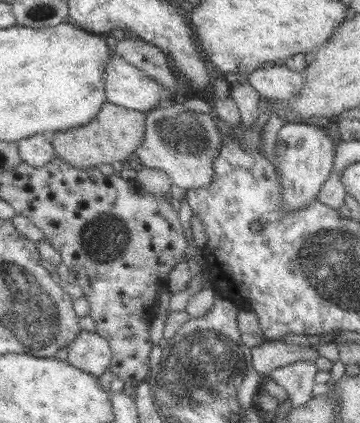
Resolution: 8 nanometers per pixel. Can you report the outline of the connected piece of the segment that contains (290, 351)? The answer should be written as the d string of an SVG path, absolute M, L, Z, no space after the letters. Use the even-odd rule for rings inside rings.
M269 340L250 348L250 357L255 372L266 378L274 368L295 361L314 362L319 355L310 344L303 347L303 345L287 345L279 340Z

